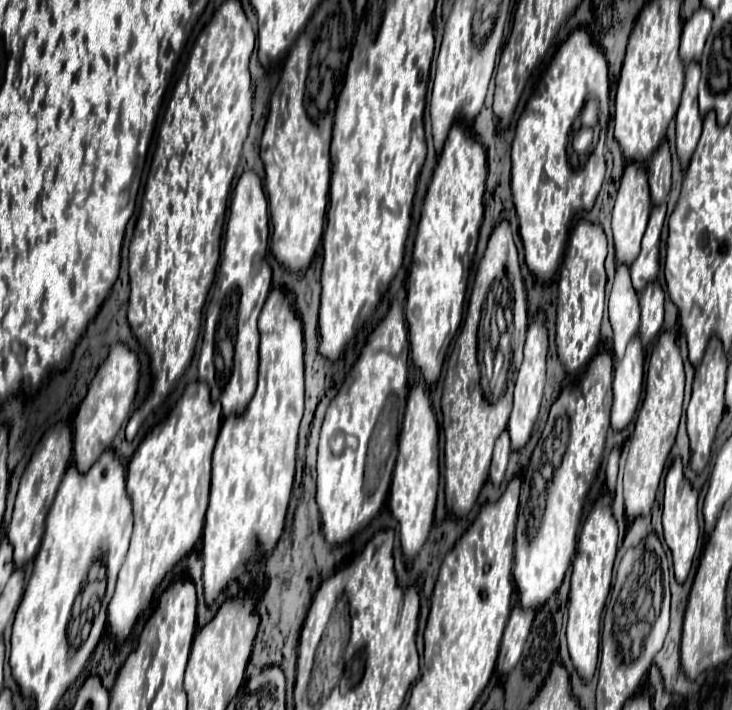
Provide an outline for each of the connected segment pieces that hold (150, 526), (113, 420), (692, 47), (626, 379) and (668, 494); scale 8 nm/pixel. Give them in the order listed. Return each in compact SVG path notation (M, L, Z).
M204 382L186 386L186 392L170 416L140 442L128 464L128 496L134 506L134 534L116 592L107 608L107 625L114 642L122 646L136 626L136 620L150 606L164 576L194 550L202 538L204 516L210 494L212 450L220 432L222 410L210 400Z
M124 344L112 346L106 362L98 368L74 420L74 464L82 474L88 472L90 466L100 458L100 454L110 448L122 423L128 419L138 388L138 370L140 364L136 354L132 354Z
M698 8L690 20L686 20L682 30L682 44L680 44L680 58L684 64L700 62L704 42L712 28L712 12L706 8Z
M640 338L626 348L622 362L614 366L614 404L612 404L612 428L624 430L636 416L644 380L644 354Z
M674 458L668 474L666 474L666 490L664 490L662 525L664 538L668 548L672 550L674 558L674 574L678 584L682 584L692 568L692 560L698 549L700 527L698 523L698 498L699 494L692 488L692 484L682 474L680 458Z

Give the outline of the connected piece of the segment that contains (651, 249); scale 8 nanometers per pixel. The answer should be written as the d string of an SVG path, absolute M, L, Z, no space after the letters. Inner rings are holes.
M666 202L662 206L652 208L650 222L648 222L646 234L642 238L642 252L634 260L634 264L630 266L632 284L634 284L638 294L646 288L646 284L654 282L658 276L658 270L660 270L658 246L660 246L660 232L664 226L664 218L666 218Z

